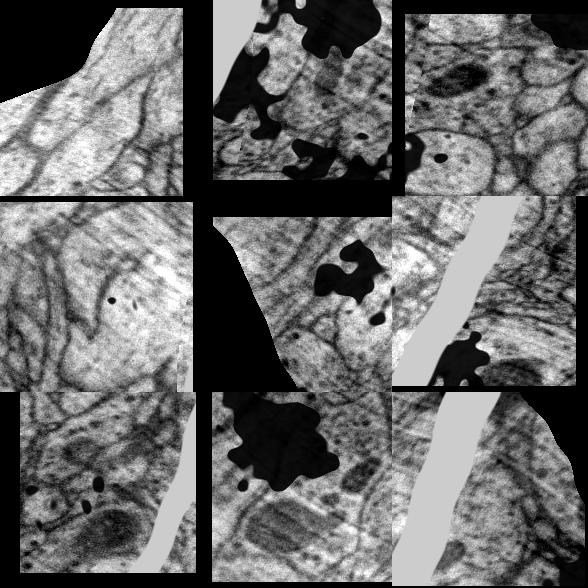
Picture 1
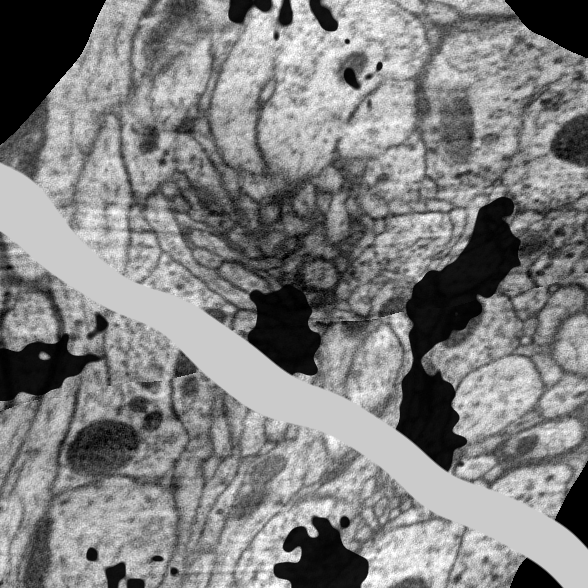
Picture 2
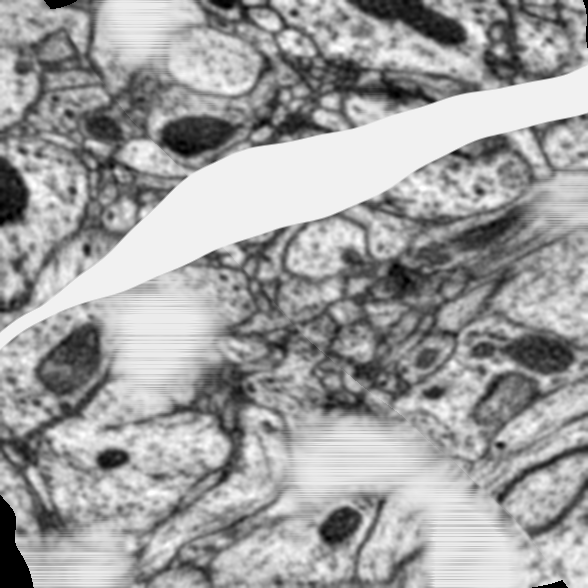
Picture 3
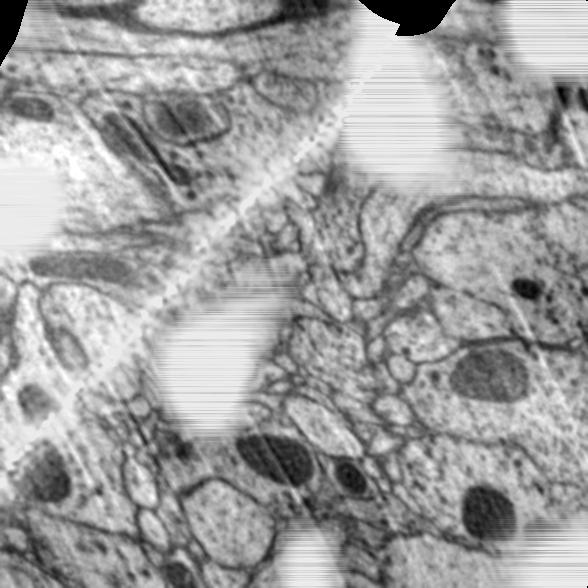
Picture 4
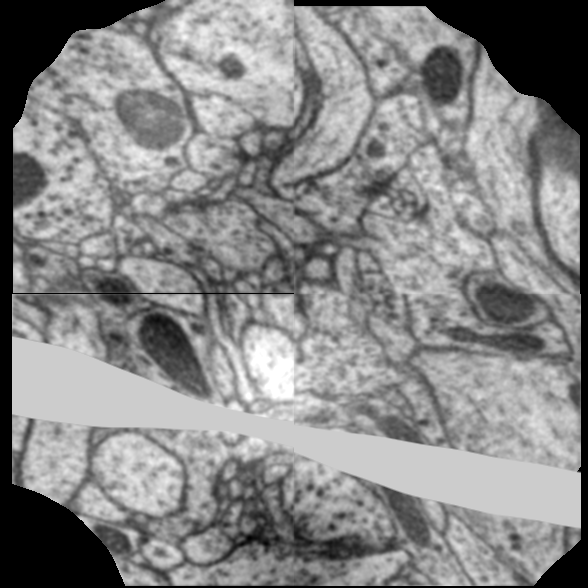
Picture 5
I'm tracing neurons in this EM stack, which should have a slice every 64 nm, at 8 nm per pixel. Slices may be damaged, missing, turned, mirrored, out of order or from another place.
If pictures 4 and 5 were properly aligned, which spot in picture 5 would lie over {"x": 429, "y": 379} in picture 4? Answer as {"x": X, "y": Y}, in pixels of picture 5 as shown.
{"x": 165, "y": 170}

